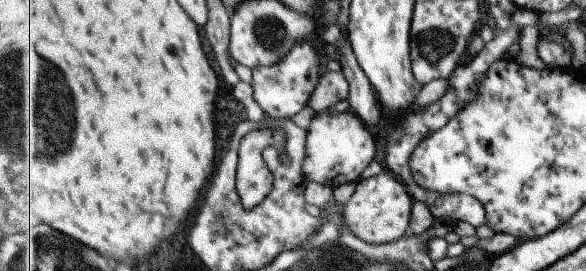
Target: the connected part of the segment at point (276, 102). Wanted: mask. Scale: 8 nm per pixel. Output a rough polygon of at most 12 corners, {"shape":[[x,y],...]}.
{"shape":[[311,39],[254,69],[255,100],[274,119],[310,103],[323,67]]}

